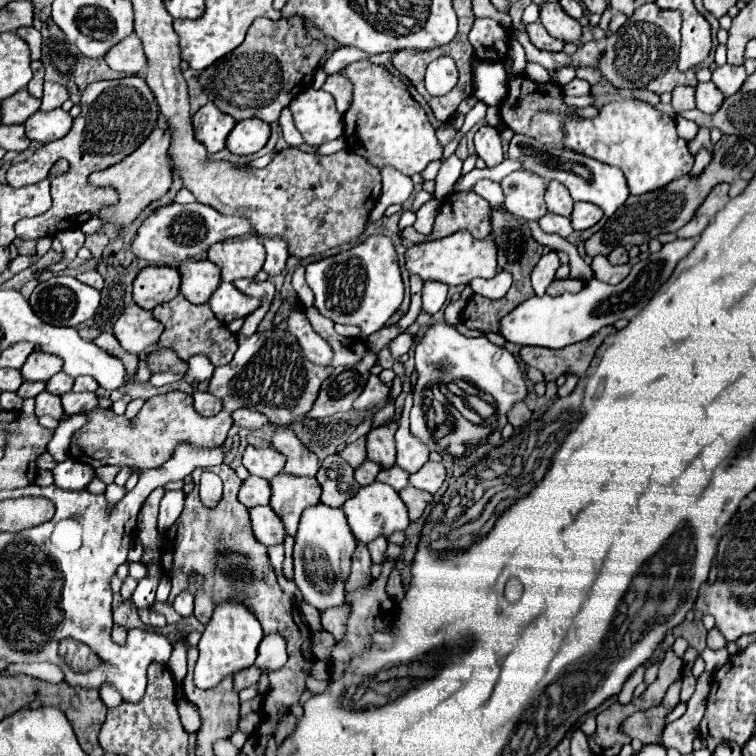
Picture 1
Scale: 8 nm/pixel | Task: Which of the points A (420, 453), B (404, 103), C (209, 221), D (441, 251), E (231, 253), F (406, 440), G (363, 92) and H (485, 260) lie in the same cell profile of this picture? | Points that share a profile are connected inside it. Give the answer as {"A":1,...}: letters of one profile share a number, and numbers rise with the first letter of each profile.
{"A":1,"B":2,"C":3,"D":4,"E":5,"F":1,"G":2,"H":4}

